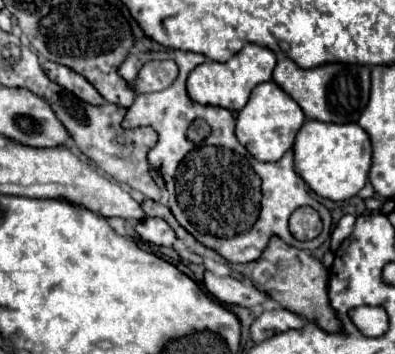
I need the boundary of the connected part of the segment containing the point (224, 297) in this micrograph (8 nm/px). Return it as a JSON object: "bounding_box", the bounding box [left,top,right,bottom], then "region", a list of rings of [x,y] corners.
{"bounding_box":[203,271,267,307],"region":[[[205,271],[203,275],[203,283],[207,287],[207,291],[217,297],[221,303],[227,305],[243,305],[243,307],[253,307],[257,303],[263,303],[267,299],[265,293],[257,291],[251,283],[245,285],[233,277],[219,277],[211,271]]]}

